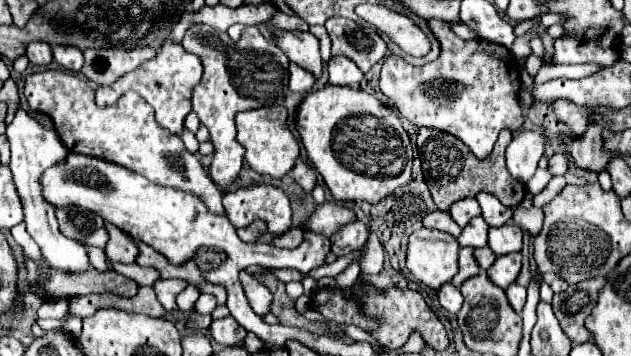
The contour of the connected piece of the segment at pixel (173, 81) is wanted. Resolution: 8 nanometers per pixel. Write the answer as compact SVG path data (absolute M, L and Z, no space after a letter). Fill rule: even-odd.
M164 41L160 45L160 49L156 51L156 57L150 61L144 61L140 67L136 67L130 73L124 73L120 79L116 79L112 85L102 85L96 91L96 103L100 107L110 105L110 101L118 99L120 95L124 95L128 89L140 93L156 111L156 121L166 127L172 133L180 133L182 125L184 125L184 117L192 111L192 89L194 85L198 85L202 77L202 63L196 55L190 55L182 49L180 43L172 43L172 41Z

